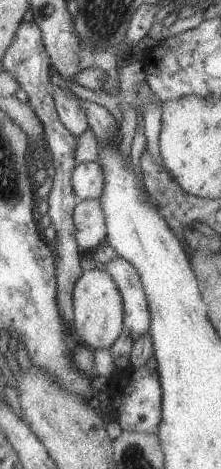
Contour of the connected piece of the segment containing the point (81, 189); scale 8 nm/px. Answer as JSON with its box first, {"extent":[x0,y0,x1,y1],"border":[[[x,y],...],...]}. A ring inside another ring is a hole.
{"extent":[71,162,103,200],"border":[[[83,162],[71,171],[74,195],[80,200],[99,199],[103,190],[103,173],[98,162]]]}

